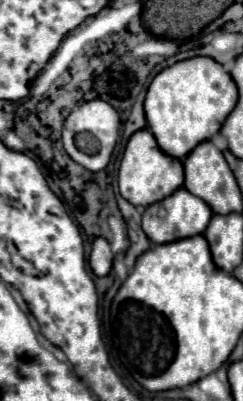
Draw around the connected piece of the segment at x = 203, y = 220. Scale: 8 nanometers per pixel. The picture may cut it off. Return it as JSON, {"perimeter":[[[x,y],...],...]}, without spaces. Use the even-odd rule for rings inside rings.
{"perimeter":[[[178,188],[174,194],[166,196],[160,202],[150,204],[144,210],[142,230],[146,232],[146,236],[154,244],[164,244],[164,242],[174,242],[174,240],[180,240],[180,238],[202,234],[204,228],[208,226],[210,218],[212,218],[212,210],[208,208],[208,204],[204,204],[204,200],[200,200],[198,196],[192,196],[186,188]]]}

